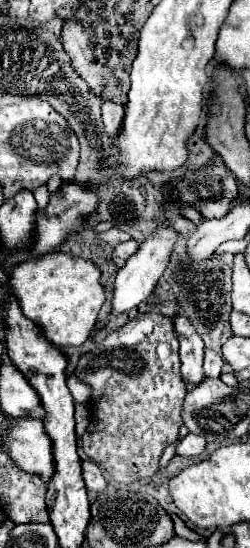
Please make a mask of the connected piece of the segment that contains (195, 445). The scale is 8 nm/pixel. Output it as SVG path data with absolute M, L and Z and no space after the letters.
M188 433L186 437L178 439L178 445L176 445L176 455L180 457L198 457L206 447L206 439L202 435L196 435L196 433Z

